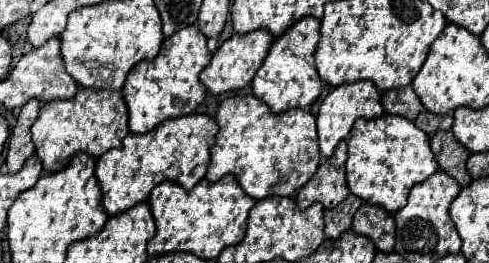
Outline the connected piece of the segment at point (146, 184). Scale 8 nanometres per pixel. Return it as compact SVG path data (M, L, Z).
M208 114L170 118L146 134L130 132L120 148L112 148L96 160L96 178L102 188L102 204L106 212L118 214L132 208L146 200L150 190L164 180L174 180L184 188L192 188L206 174L216 134L218 124Z

